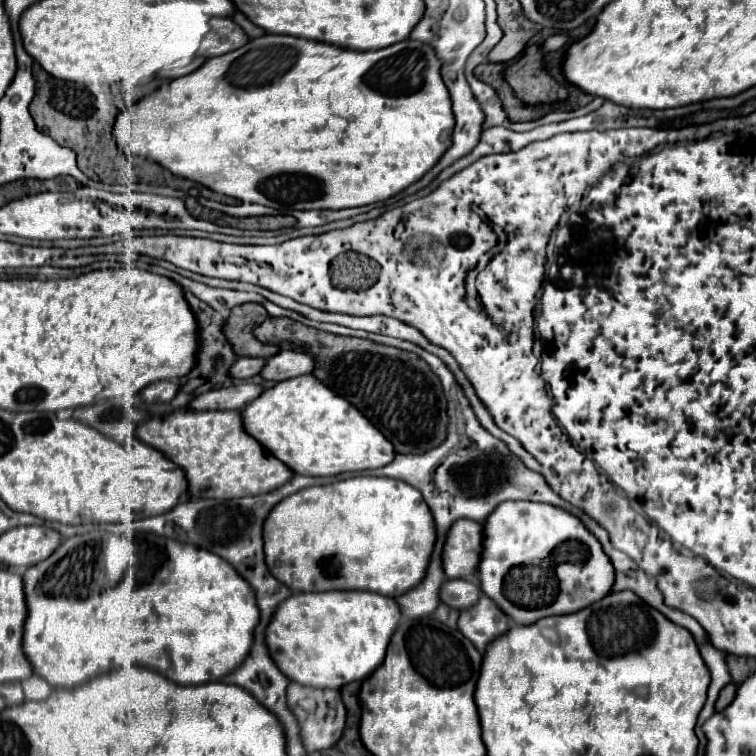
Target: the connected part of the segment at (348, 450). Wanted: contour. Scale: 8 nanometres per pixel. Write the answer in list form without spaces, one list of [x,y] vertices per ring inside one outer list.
[[[296,376],[278,382],[276,386],[268,388],[258,402],[250,402],[250,406],[244,408],[244,426],[246,432],[258,438],[262,446],[266,446],[278,460],[282,460],[290,470],[296,474],[306,476],[334,476],[340,472],[360,472],[370,468],[382,468],[394,460],[394,446],[384,438],[384,434],[368,422],[346,398],[334,394],[326,384],[322,384],[318,378],[310,376]]]

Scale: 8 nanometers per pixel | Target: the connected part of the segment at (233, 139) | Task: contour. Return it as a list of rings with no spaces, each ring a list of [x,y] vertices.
[[[264,34],[230,54],[206,60],[204,66],[200,66],[196,72],[182,76],[142,98],[134,110],[122,112],[114,124],[114,136],[126,154],[152,158],[154,162],[168,168],[172,174],[200,182],[214,192],[232,196],[242,202],[270,206],[276,210],[344,210],[388,200],[398,192],[406,190],[410,184],[418,182],[430,168],[436,166],[436,162],[444,156],[444,150],[450,148],[452,130],[454,114],[450,92],[442,80],[442,60],[436,56],[430,44],[404,40],[382,50],[356,52],[324,42],[280,34]]]

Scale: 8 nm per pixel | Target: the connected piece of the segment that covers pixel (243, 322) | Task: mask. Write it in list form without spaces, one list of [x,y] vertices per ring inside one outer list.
[[[242,304],[236,306],[226,322],[226,336],[230,338],[236,354],[240,356],[262,356],[272,358],[278,354],[276,346],[262,344],[254,336],[254,328],[268,318],[268,312],[262,304]]]

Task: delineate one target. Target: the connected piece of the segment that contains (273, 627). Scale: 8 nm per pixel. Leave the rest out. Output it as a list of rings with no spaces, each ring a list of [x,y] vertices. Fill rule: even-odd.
[[[300,592],[292,594],[266,628],[266,644],[276,666],[288,680],[314,688],[342,688],[356,680],[366,680],[384,660],[390,638],[400,624],[402,612],[394,598],[370,592]]]

